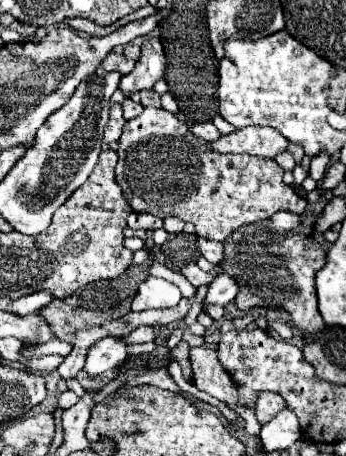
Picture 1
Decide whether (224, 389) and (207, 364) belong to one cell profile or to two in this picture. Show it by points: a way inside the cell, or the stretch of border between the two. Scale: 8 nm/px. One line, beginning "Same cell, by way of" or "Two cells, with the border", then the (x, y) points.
Same cell, by way of (211, 386)

